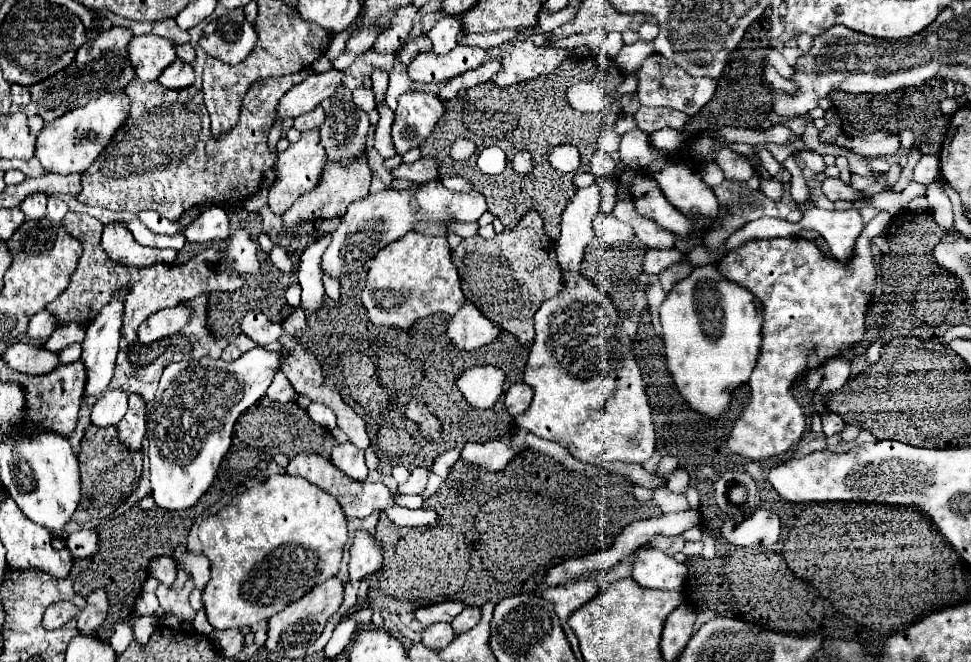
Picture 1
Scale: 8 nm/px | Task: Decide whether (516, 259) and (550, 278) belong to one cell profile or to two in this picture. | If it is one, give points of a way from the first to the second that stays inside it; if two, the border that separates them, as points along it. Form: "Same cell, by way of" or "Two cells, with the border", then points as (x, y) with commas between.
Same cell, by way of (527, 278)

